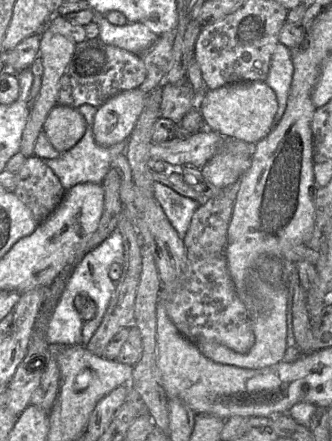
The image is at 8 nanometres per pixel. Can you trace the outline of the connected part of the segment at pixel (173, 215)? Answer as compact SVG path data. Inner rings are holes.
M158 181L153 183L153 196L160 204L171 225L182 238L186 234L192 216L199 204Z

